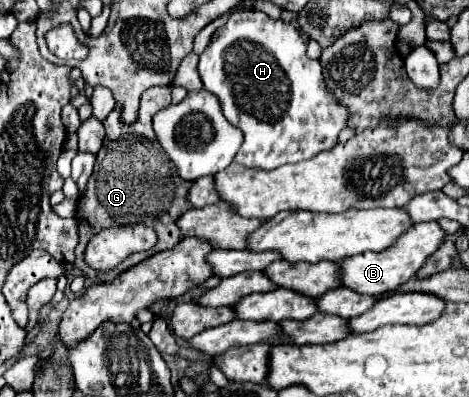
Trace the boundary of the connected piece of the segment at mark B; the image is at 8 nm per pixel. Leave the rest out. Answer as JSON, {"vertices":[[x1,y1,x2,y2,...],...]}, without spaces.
{"vertices":[[421,222,421,224,415,224,411,230,407,230,407,234,403,234,403,238,399,238,395,246,383,252,363,252,363,254,357,254,355,258,345,258,341,262,343,286,371,296,393,294,417,274,417,270,425,264,425,260,443,244,445,236,447,234,437,222]]}

